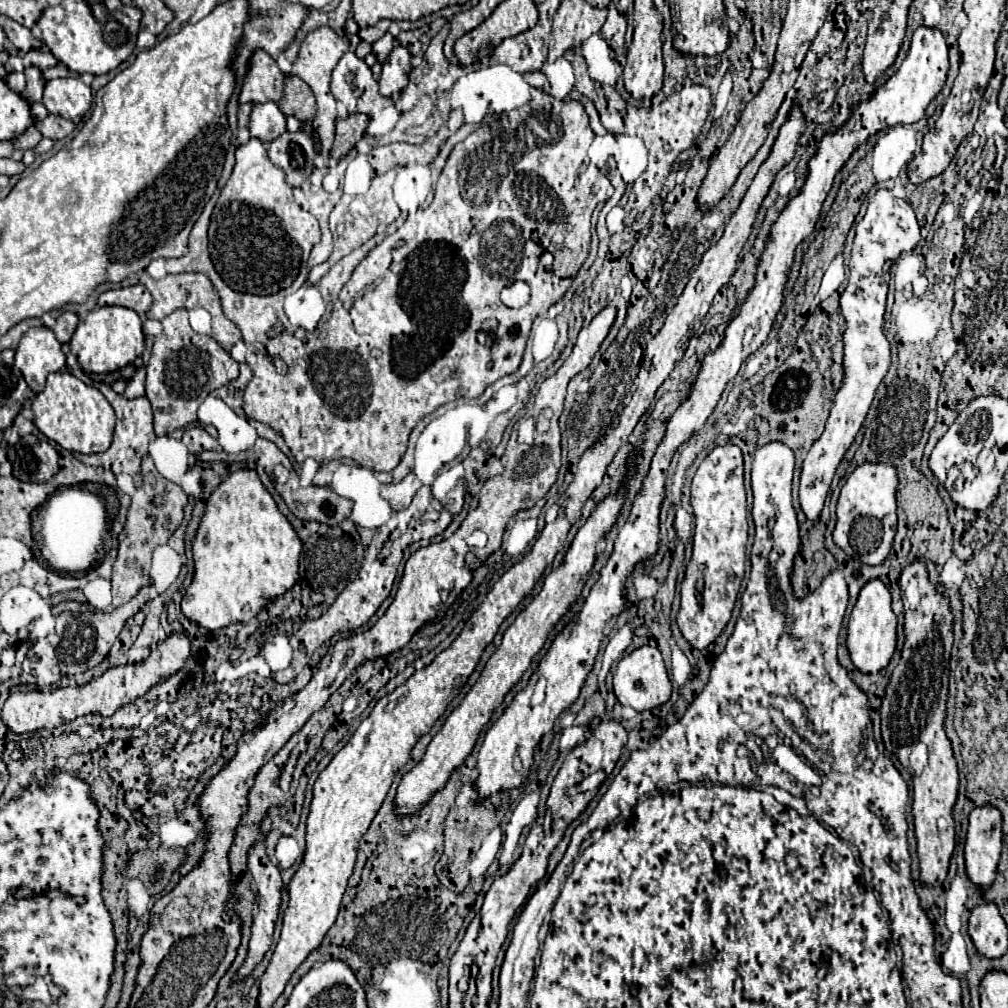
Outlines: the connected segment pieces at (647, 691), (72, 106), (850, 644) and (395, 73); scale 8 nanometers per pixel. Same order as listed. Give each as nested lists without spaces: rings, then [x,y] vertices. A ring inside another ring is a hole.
[[[641,646],[617,662],[617,668],[613,672],[613,686],[617,700],[623,706],[631,706],[635,710],[653,710],[665,704],[671,696],[671,682],[665,670],[663,656],[657,648],[651,646]]]
[[[77,76],[67,78],[55,78],[45,84],[43,92],[43,104],[49,110],[49,114],[59,114],[63,118],[75,120],[85,116],[85,112],[91,108],[91,88],[83,84]]]
[[[871,580],[861,588],[857,604],[853,606],[847,624],[847,650],[851,654],[855,668],[859,668],[863,674],[877,674],[889,664],[895,652],[895,644],[897,644],[897,616],[891,610],[891,594],[881,580]]]
[[[397,46],[383,64],[383,72],[379,78],[379,92],[381,96],[391,96],[401,92],[409,82],[411,72],[411,54],[407,48]]]

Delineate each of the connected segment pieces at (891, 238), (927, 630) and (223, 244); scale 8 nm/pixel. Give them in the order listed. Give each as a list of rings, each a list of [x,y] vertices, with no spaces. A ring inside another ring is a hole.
[[[877,190],[877,194],[869,200],[867,212],[863,220],[855,228],[855,240],[851,248],[849,260],[849,278],[847,286],[841,294],[841,314],[845,318],[843,332],[843,386],[837,390],[831,414],[825,422],[825,430],[821,438],[811,446],[809,454],[803,460],[801,486],[799,486],[799,502],[809,520],[817,522],[821,508],[825,504],[829,484],[833,474],[853,444],[855,434],[859,432],[867,410],[873,402],[875,390],[881,384],[883,376],[891,364],[889,340],[883,334],[883,314],[885,314],[885,298],[889,286],[889,268],[903,254],[917,246],[919,242],[919,224],[913,208],[895,198],[891,190]]]
[[[915,560],[903,570],[903,574],[899,578],[899,588],[903,592],[903,602],[905,602],[905,610],[903,610],[905,644],[903,644],[903,650],[901,650],[901,662],[897,664],[897,668],[891,674],[891,680],[885,688],[883,704],[881,704],[881,710],[879,710],[879,714],[881,714],[881,734],[883,734],[885,748],[891,754],[895,754],[903,764],[907,764],[907,756],[911,754],[911,750],[917,742],[923,742],[929,750],[927,766],[923,768],[923,772],[919,776],[913,778],[913,824],[915,824],[915,836],[917,836],[919,880],[925,886],[941,886],[945,882],[945,876],[947,876],[947,870],[949,870],[949,860],[951,860],[953,846],[955,846],[955,824],[953,824],[951,810],[953,810],[953,804],[957,800],[957,788],[959,788],[957,762],[953,758],[951,742],[949,742],[949,738],[945,736],[945,730],[943,730],[947,682],[949,682],[949,654],[951,654],[951,646],[953,646],[953,634],[951,634],[953,614],[949,610],[947,598],[931,586],[931,582],[927,578],[925,560]],[[911,578],[915,578],[917,586],[919,586],[919,604],[917,606],[911,606],[909,602],[905,602],[905,588],[907,588]]]
[[[251,138],[247,144],[239,146],[235,158],[237,162],[233,174],[227,180],[225,188],[221,190],[217,206],[211,214],[209,252],[215,270],[219,272],[223,282],[227,282],[227,286],[231,286],[235,292],[269,296],[293,284],[293,280],[299,276],[301,270],[301,258],[305,256],[305,264],[307,264],[311,248],[321,240],[321,230],[313,214],[305,210],[301,214],[301,206],[295,204],[293,190],[285,182],[283,170],[269,162],[267,150],[263,148],[261,140]]]

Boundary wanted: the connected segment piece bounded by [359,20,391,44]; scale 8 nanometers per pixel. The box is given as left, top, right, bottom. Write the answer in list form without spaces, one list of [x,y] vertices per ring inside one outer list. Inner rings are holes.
[[[381,20],[381,22],[375,24],[375,26],[369,26],[369,28],[359,30],[359,36],[361,36],[361,40],[373,44],[373,42],[377,42],[377,40],[389,30],[389,24],[391,24],[391,20]]]

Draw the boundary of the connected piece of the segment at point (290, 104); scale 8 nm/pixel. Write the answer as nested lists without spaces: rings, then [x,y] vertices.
[[[287,76],[283,98],[279,100],[279,110],[285,116],[295,116],[297,120],[313,120],[315,116],[315,96],[311,88],[297,76]]]

